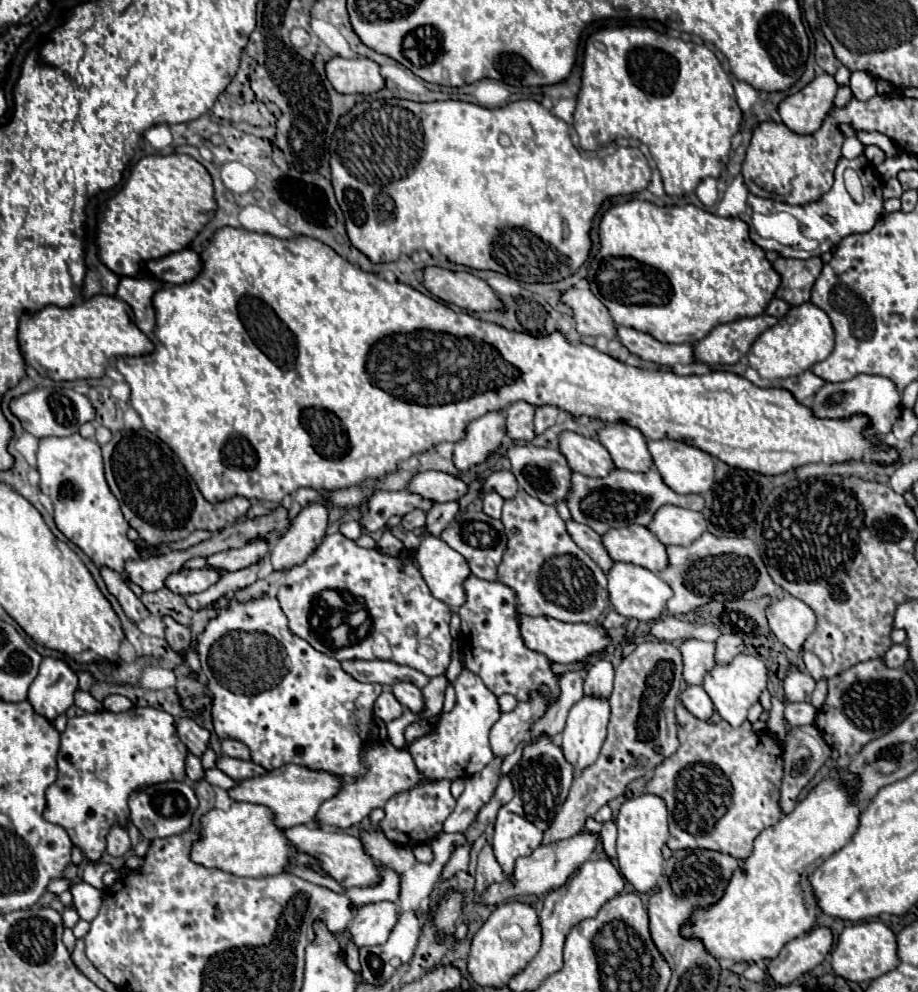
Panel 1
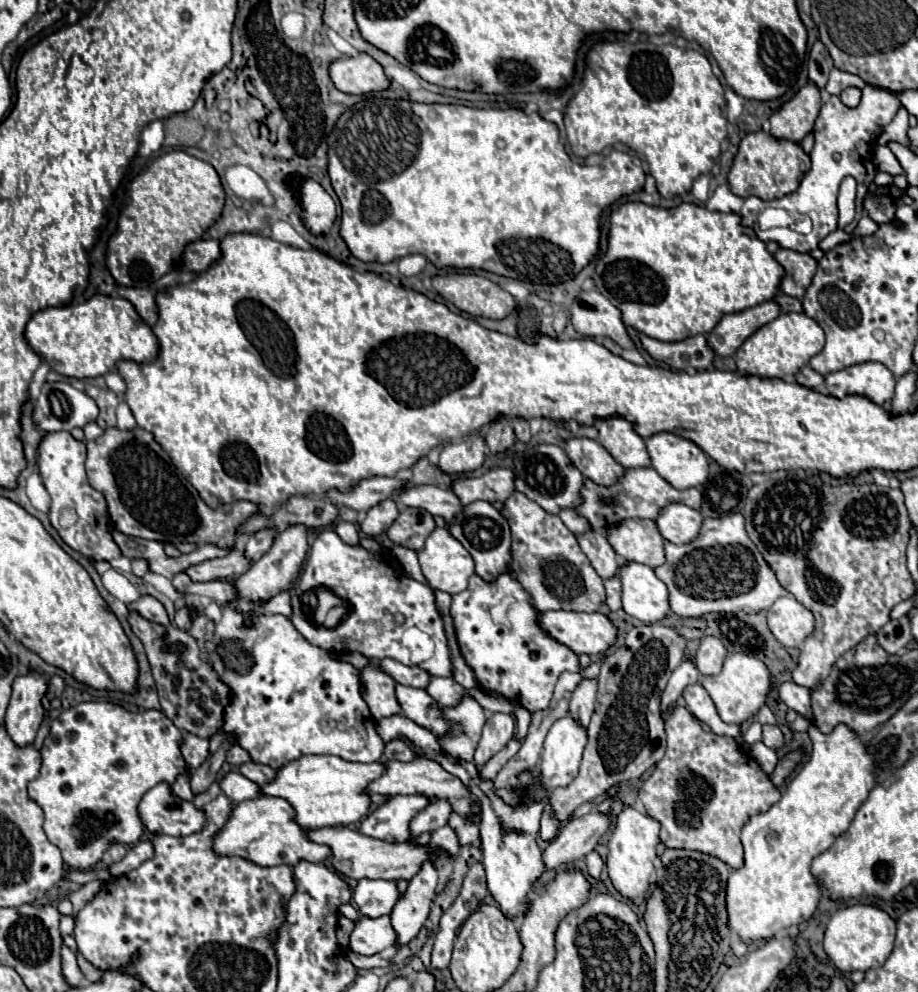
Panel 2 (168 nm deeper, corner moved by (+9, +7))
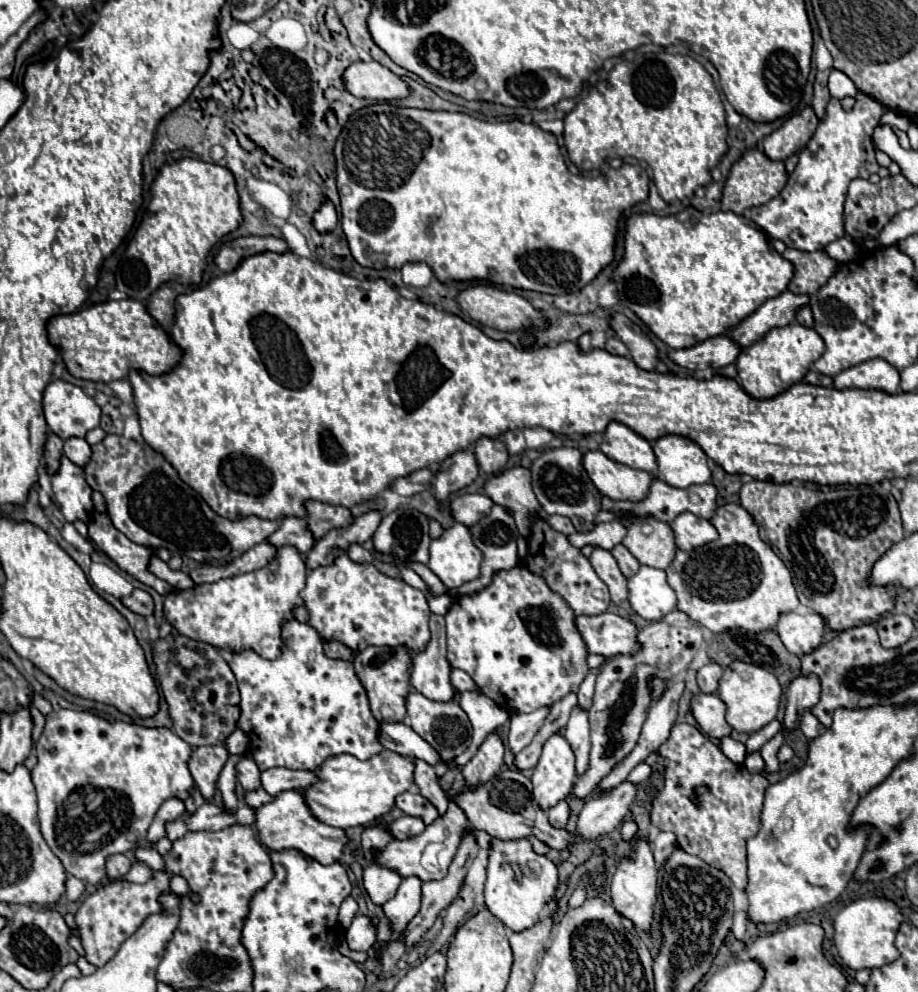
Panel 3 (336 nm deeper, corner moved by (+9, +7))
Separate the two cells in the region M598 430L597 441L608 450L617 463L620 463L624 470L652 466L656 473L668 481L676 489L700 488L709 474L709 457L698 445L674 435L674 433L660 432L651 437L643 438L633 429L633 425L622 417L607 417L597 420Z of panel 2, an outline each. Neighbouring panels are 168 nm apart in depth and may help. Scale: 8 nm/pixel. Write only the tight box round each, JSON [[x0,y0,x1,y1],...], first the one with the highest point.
[[597,417,651,470],[644,432,710,490]]

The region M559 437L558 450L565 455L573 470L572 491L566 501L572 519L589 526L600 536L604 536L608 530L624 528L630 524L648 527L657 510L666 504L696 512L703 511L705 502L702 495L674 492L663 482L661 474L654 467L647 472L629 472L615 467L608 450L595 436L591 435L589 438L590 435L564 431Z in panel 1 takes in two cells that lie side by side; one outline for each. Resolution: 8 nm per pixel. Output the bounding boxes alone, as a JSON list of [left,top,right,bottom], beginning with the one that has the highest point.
[[558,431,615,478],[566,467,705,536]]

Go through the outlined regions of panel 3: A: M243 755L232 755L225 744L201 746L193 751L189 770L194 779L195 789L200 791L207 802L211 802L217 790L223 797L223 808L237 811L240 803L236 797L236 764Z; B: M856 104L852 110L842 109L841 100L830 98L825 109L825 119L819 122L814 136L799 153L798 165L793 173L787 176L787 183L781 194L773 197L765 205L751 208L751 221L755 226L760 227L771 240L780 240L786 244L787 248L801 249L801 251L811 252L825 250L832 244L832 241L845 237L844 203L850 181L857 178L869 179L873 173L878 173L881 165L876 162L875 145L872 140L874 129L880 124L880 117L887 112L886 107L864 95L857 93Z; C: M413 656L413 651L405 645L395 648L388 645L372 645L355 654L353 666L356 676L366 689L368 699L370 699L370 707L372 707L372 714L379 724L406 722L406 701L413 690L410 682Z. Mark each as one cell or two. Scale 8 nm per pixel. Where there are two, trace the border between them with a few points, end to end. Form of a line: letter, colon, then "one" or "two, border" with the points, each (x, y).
A: two, border (230, 753), (217, 776), (217, 789)
B: one
C: one

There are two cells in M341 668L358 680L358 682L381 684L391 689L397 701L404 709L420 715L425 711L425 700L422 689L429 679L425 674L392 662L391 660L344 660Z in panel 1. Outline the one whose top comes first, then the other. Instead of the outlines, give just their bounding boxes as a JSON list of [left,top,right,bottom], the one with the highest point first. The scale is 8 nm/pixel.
[[340,660,429,689],[390,683,425,715]]

